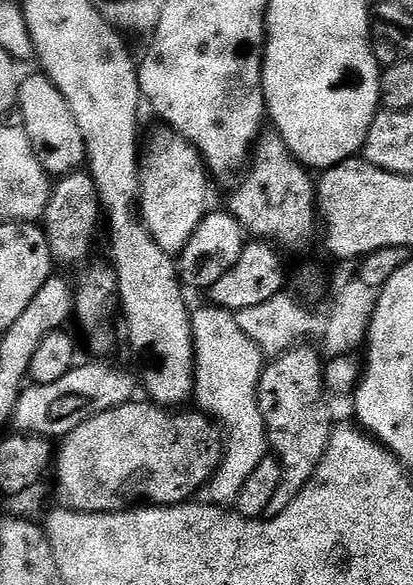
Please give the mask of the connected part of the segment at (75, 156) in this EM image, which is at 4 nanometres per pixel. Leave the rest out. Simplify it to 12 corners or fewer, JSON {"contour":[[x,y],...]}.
{"contour":[[42,72],[20,80],[21,128],[47,174],[84,168],[65,95]]}

